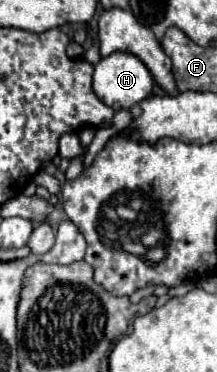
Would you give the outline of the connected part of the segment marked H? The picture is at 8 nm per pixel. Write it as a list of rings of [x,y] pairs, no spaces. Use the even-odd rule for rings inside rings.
[[[111,53],[95,65],[93,73],[93,91],[95,95],[111,109],[131,109],[135,103],[141,103],[153,89],[153,77],[149,69],[131,53]]]

